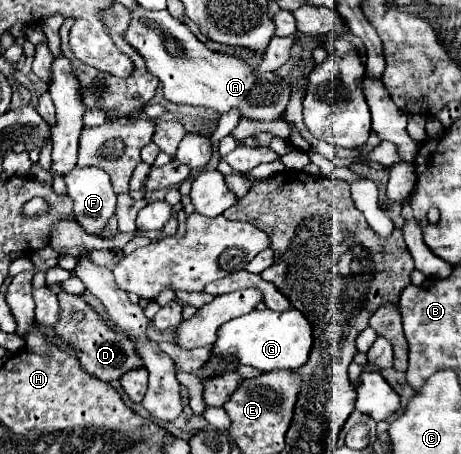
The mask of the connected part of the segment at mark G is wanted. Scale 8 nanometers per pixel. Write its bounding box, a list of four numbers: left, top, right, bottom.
[199,308,313,382]

